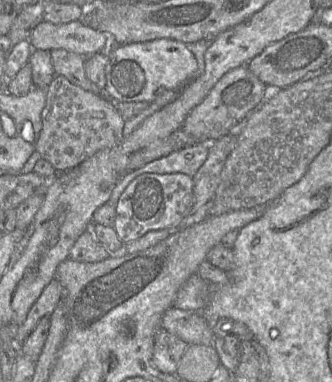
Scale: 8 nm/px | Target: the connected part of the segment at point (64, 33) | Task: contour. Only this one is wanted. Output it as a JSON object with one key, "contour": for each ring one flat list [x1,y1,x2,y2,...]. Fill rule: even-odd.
{"contour":[[43,20,34,28,29,41,33,49,65,49,85,58,108,52,117,44,109,33,88,27,82,21,58,25]]}

